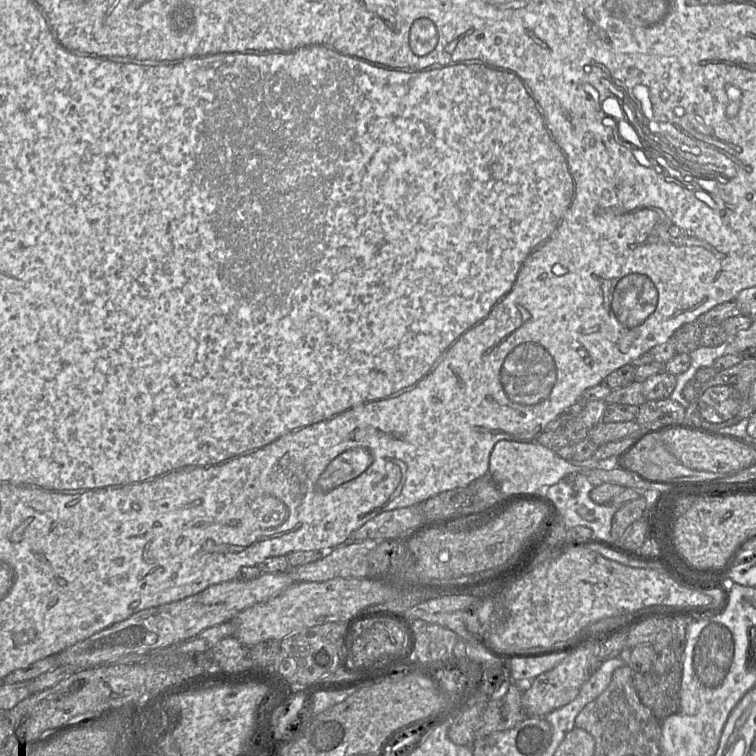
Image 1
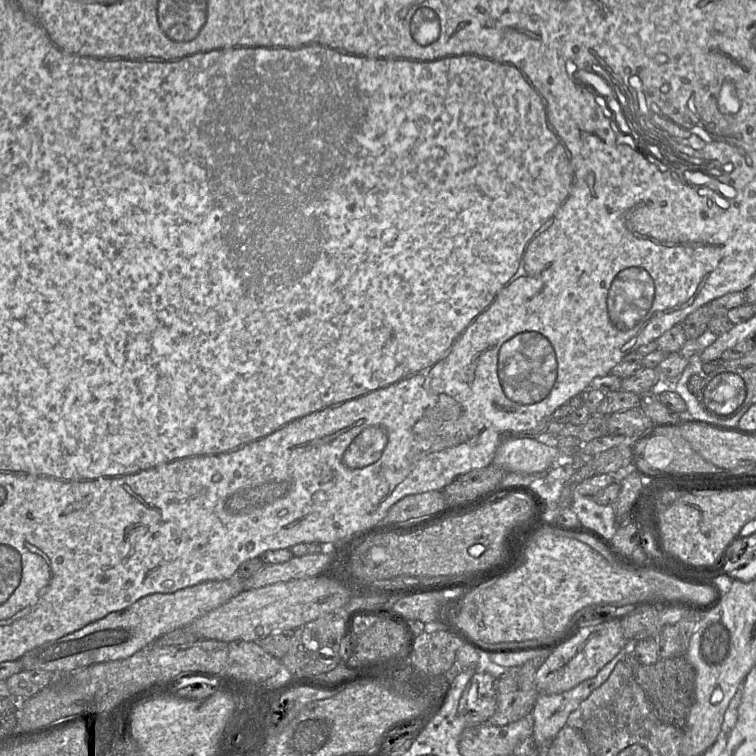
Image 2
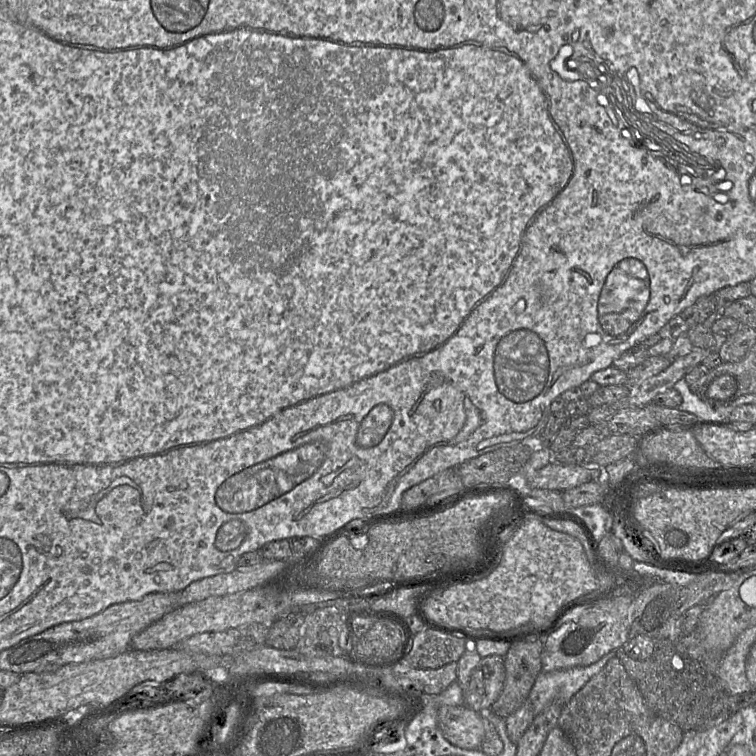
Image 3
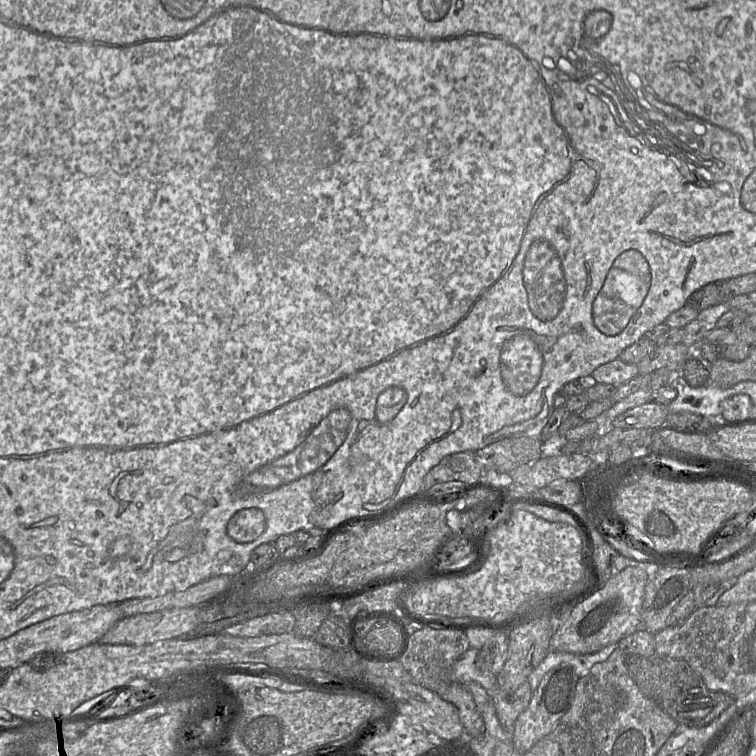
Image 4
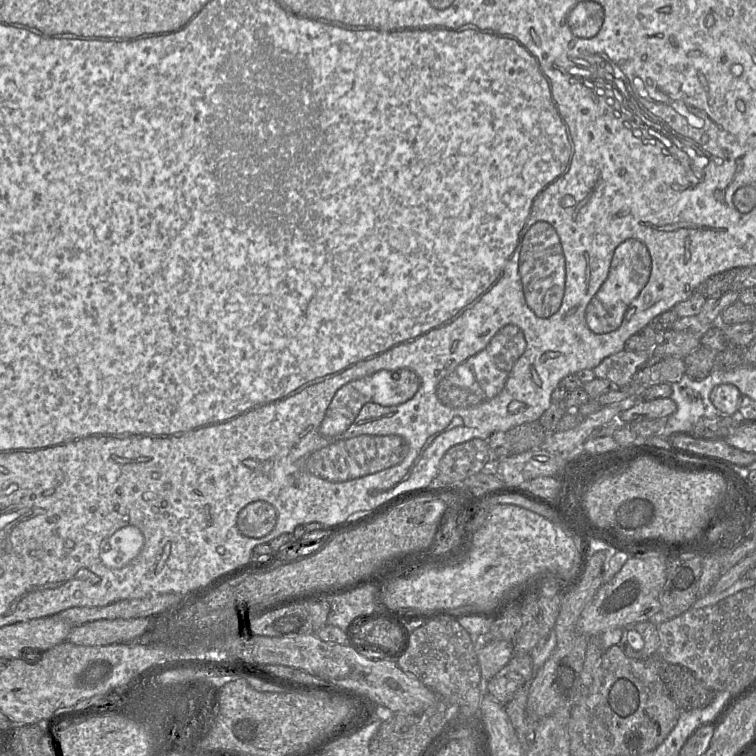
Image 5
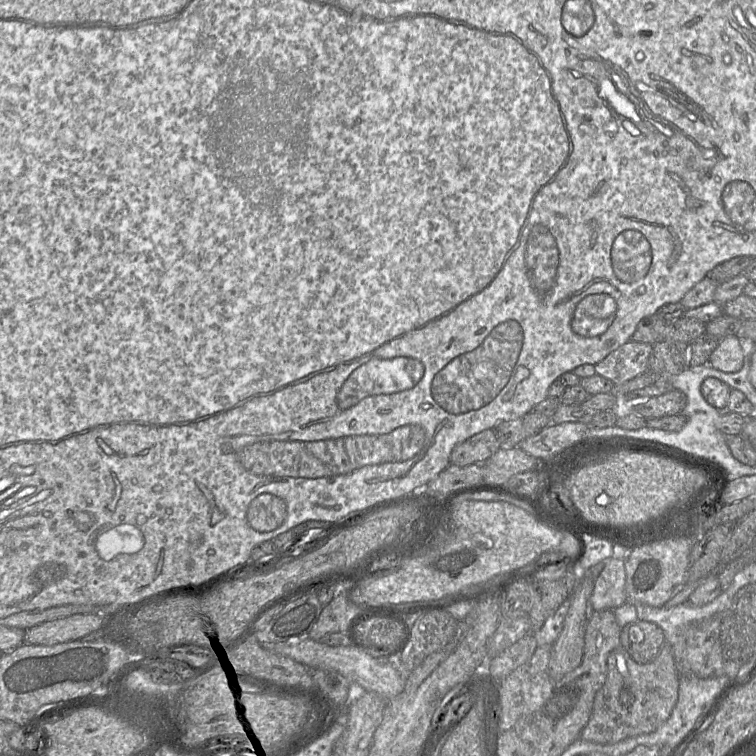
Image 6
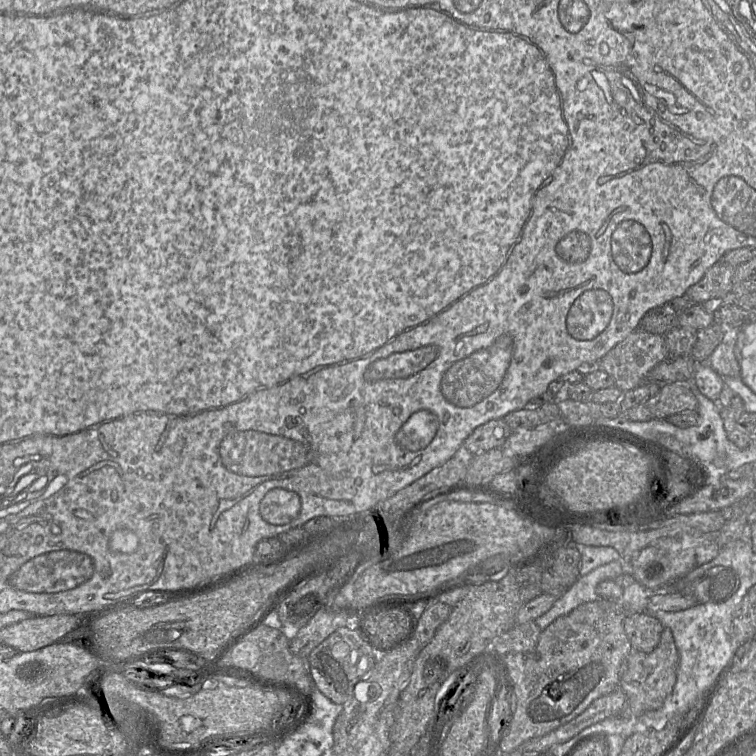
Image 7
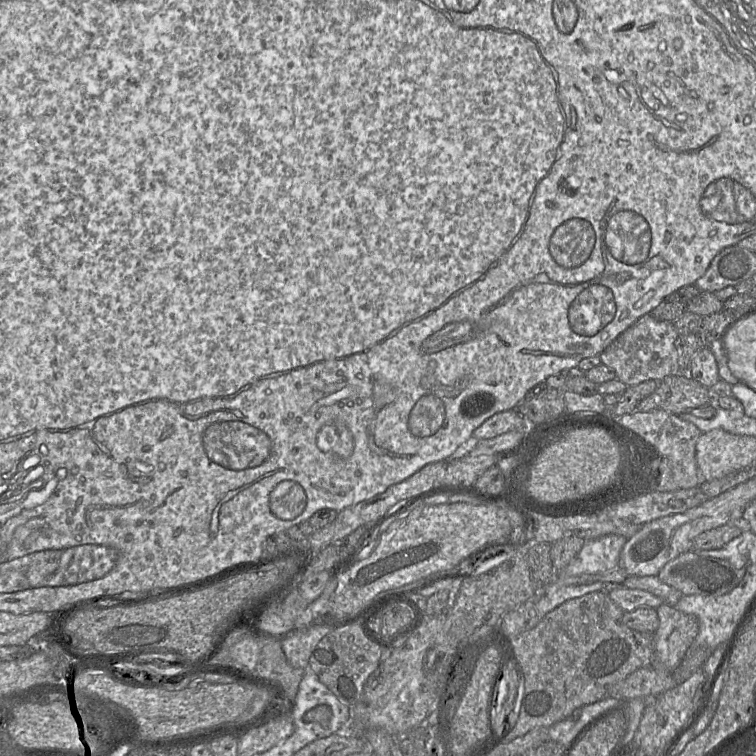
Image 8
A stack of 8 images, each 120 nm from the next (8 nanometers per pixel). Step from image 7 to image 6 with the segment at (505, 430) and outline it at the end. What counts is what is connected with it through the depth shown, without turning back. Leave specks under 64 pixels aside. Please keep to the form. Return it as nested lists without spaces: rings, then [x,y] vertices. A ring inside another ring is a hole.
[[[486,429],[458,444],[451,453],[450,464],[482,464],[499,449],[500,444],[494,430]]]

